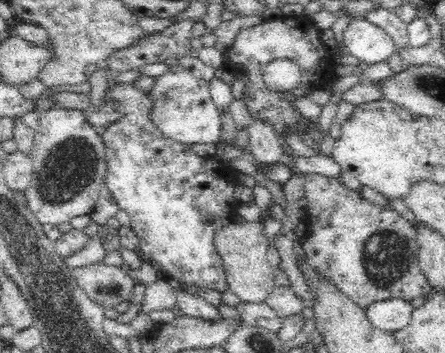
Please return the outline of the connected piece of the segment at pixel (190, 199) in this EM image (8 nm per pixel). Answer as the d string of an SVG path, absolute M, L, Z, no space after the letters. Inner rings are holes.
M109 83L109 89L107 89L107 105L106 108L116 109L122 116L102 127L99 134L102 137L105 153L106 153L106 174L104 179L104 185L111 192L114 202L119 206L119 210L127 212L129 218L131 218L130 228L137 234L140 241L141 253L143 253L146 261L151 261L157 268L165 269L170 279L178 286L185 290L191 291L191 293L199 294L199 289L196 287L205 287L205 289L216 289L219 292L228 290L228 283L226 282L226 271L222 264L221 256L217 253L214 246L214 235L216 230L224 228L226 225L231 224L236 217L236 210L239 202L235 200L233 191L235 191L235 185L237 185L237 179L235 179L235 173L231 173L229 165L221 162L214 157L202 157L196 155L189 144L183 144L173 139L169 139L161 133L159 126L153 123L151 120L151 107L153 107L153 100L149 96L149 91L141 90L134 85L127 83Z

